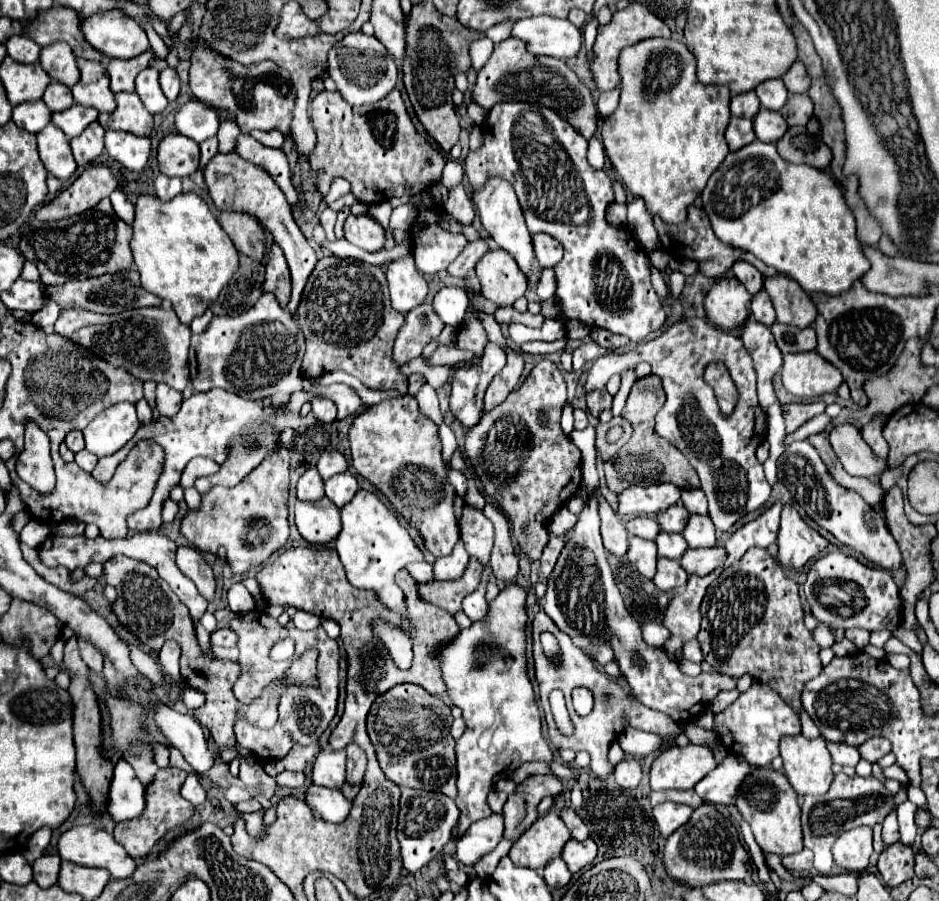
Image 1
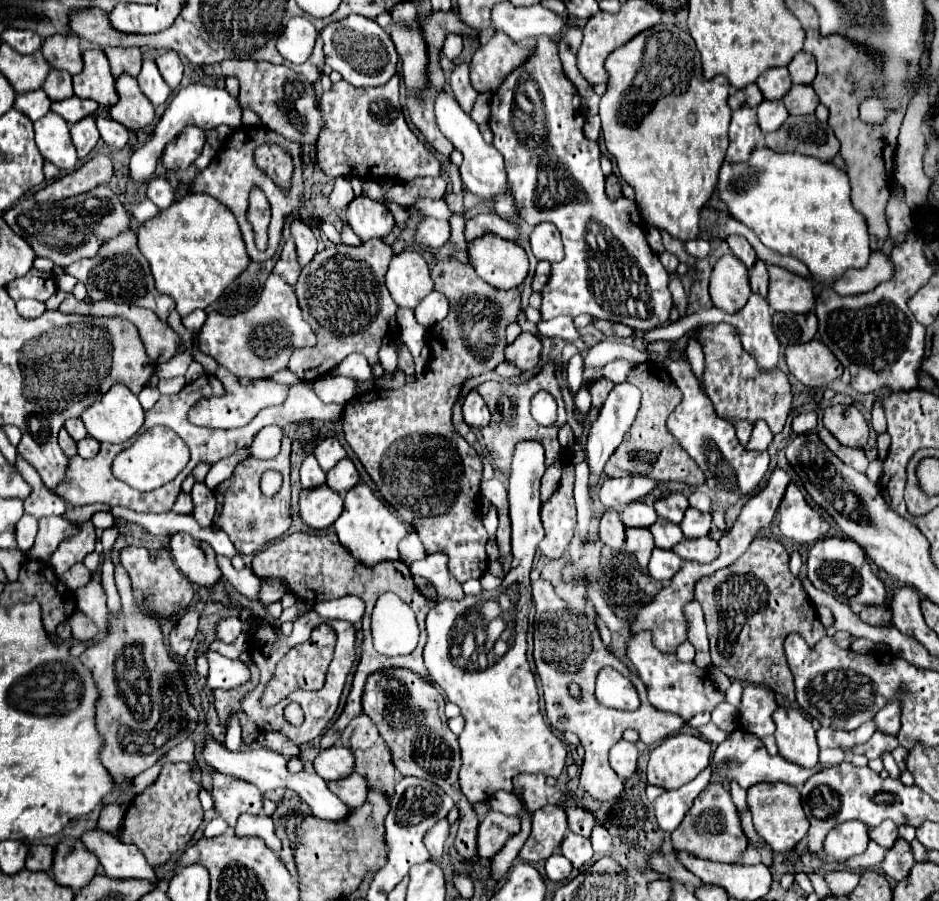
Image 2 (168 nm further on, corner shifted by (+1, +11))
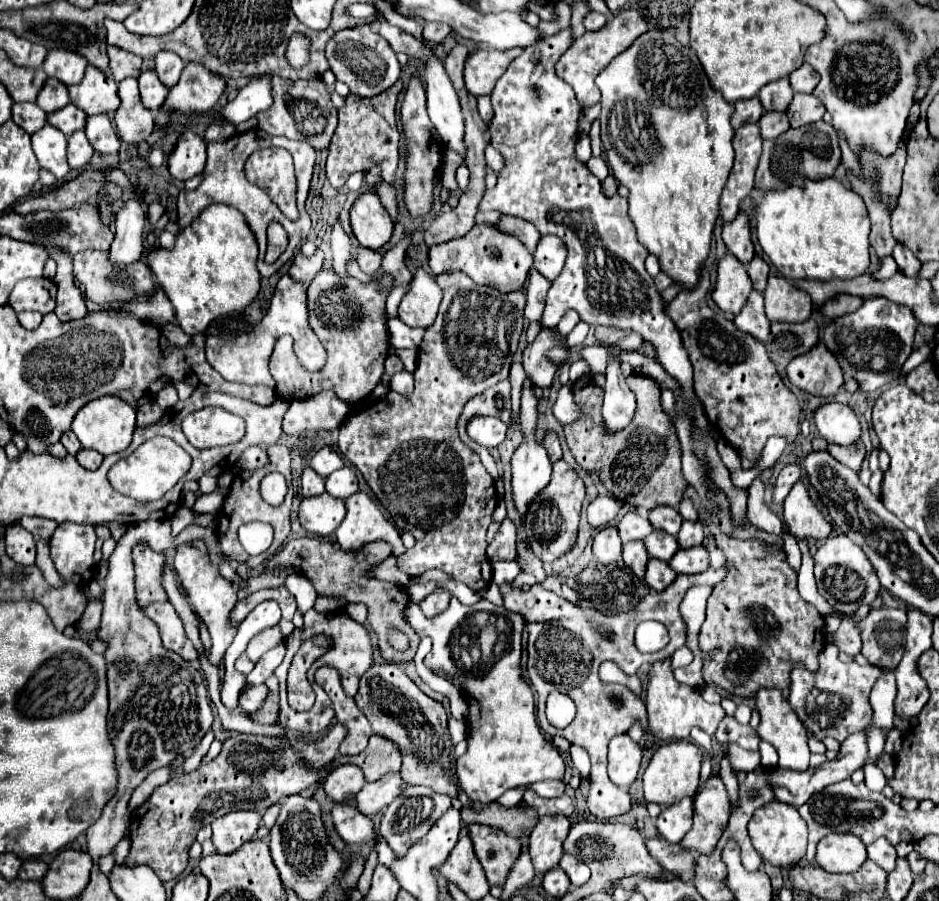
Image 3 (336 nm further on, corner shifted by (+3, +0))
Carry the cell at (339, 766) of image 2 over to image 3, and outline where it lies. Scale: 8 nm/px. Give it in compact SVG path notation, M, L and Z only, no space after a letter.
M338 765L324 779L324 791L336 803L344 803L350 801L364 783L364 775L356 765Z

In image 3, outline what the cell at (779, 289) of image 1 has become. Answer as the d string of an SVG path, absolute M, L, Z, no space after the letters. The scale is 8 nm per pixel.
M770 275L764 295L766 295L766 317L770 321L802 323L810 319L812 313L810 295L796 289L788 279Z

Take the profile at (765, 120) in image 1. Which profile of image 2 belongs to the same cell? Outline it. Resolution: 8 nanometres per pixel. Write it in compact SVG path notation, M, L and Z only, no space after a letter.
M764 100L758 106L758 124L762 132L778 130L786 118L788 118L788 110L784 108L782 100Z

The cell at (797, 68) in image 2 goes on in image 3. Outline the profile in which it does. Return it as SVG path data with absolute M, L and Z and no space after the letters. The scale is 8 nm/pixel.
M802 63L802 67L798 67L796 71L790 73L790 85L796 93L812 93L814 87L818 85L818 81L820 81L818 73L806 63Z

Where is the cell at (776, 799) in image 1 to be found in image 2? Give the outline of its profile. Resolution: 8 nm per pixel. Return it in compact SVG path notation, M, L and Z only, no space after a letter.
M782 782L756 784L748 788L748 804L754 816L754 830L772 848L772 852L780 852L780 854L792 852L796 844L806 836L810 822L800 806L800 792L794 786Z

